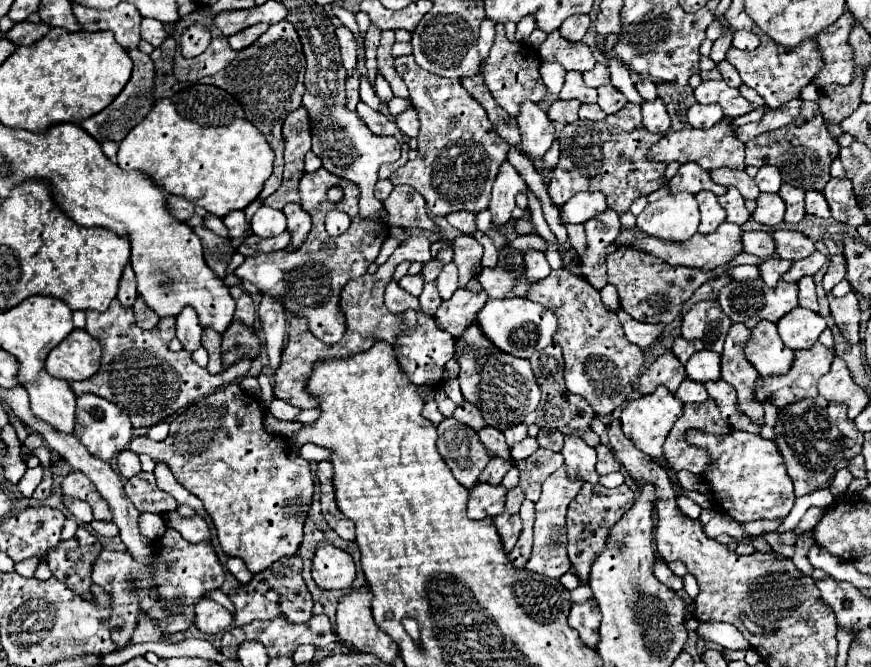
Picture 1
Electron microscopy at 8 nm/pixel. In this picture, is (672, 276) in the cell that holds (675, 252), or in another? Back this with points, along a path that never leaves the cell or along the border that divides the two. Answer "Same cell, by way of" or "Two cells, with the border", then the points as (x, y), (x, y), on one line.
Two cells, with the border (636, 248), (645, 254), (655, 255), (657, 258), (663, 259), (668, 265), (693, 267), (697, 270), (713, 270)

